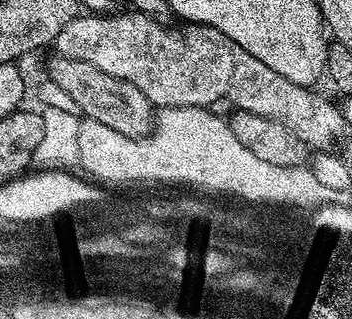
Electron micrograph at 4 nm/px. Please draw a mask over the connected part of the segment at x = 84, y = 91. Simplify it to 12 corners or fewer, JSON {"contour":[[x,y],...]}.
{"contour":[[58,56],[46,77],[121,136],[151,132],[141,88]]}

